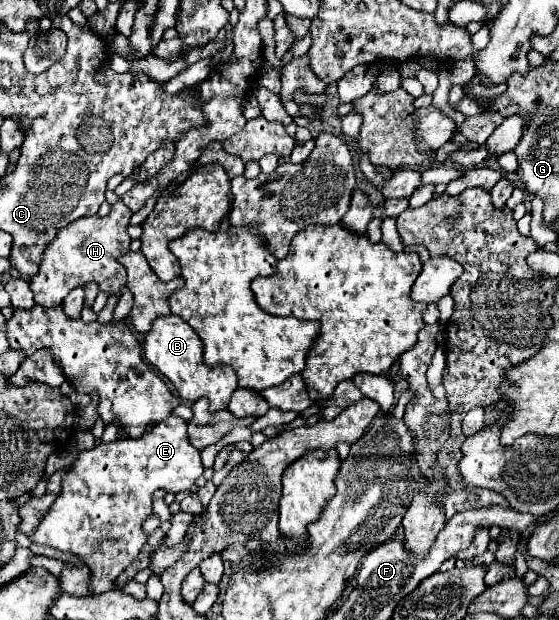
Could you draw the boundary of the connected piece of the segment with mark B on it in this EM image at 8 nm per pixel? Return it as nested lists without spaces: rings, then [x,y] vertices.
[[[175,314],[161,316],[159,320],[155,320],[153,328],[145,336],[143,350],[145,350],[145,358],[173,382],[175,390],[183,400],[195,402],[199,398],[207,398],[209,410],[213,414],[227,408],[229,398],[237,388],[237,376],[231,366],[211,368],[203,362],[203,342],[185,320],[181,320]]]

